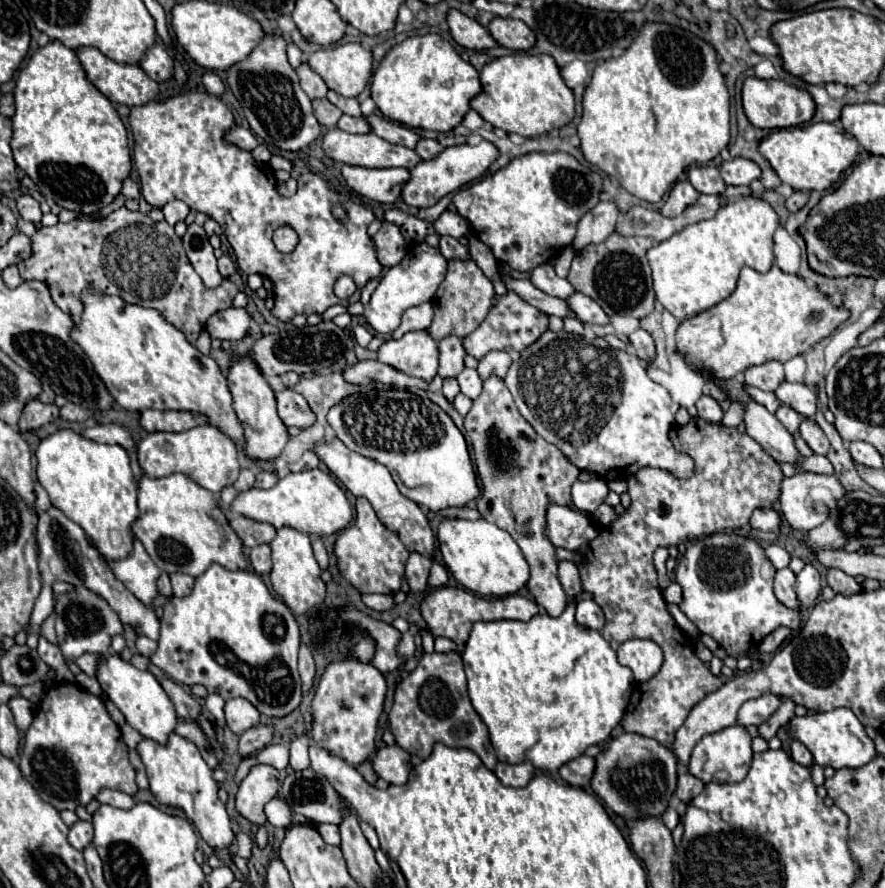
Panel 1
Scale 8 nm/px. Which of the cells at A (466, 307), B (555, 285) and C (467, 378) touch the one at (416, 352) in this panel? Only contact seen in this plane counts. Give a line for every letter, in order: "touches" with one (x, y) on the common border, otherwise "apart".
A: touches (431, 336)
B: apart
C: apart

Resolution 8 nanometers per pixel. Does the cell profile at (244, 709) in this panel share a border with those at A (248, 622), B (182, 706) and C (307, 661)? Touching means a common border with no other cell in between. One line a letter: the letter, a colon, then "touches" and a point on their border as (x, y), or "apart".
A: touches (246, 700)
B: apart
C: apart

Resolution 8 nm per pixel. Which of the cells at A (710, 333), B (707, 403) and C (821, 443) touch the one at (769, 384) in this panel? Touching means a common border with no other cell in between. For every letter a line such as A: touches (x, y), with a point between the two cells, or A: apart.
A: touches (762, 363)
B: apart
C: apart

